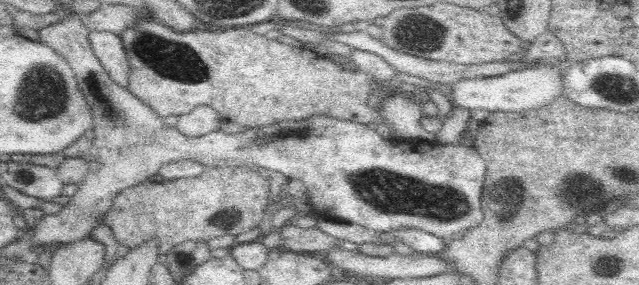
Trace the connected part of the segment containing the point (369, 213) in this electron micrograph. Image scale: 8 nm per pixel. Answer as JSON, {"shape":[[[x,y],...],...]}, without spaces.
{"shape":[[[72,16],[61,23],[53,23],[37,31],[39,42],[48,45],[63,56],[72,68],[78,81],[78,88],[91,110],[95,138],[92,146],[87,150],[87,153],[93,156],[88,162],[87,175],[77,184],[77,191],[71,201],[64,205],[59,213],[44,214],[39,221],[36,221],[34,235],[30,239],[33,251],[38,251],[38,247],[43,245],[56,243],[64,245],[83,239],[99,225],[99,215],[103,215],[111,207],[113,197],[119,191],[143,183],[145,179],[157,174],[163,163],[179,161],[179,159],[193,159],[207,167],[259,165],[265,167],[263,170],[269,173],[277,171],[286,177],[300,179],[306,185],[307,194],[304,200],[312,204],[312,211],[319,217],[355,223],[377,233],[411,227],[433,234],[447,245],[453,241],[455,234],[467,231],[483,221],[482,187],[485,179],[485,160],[472,144],[465,141],[443,145],[423,141],[420,147],[414,147],[411,143],[403,143],[395,138],[383,139],[377,131],[370,129],[365,123],[337,119],[324,113],[311,115],[307,119],[289,119],[289,121],[281,119],[273,125],[247,129],[243,133],[213,131],[209,135],[189,139],[181,135],[177,129],[167,127],[164,119],[161,119],[151,107],[111,79],[91,49],[87,38],[90,30],[82,25],[79,18]]]}

